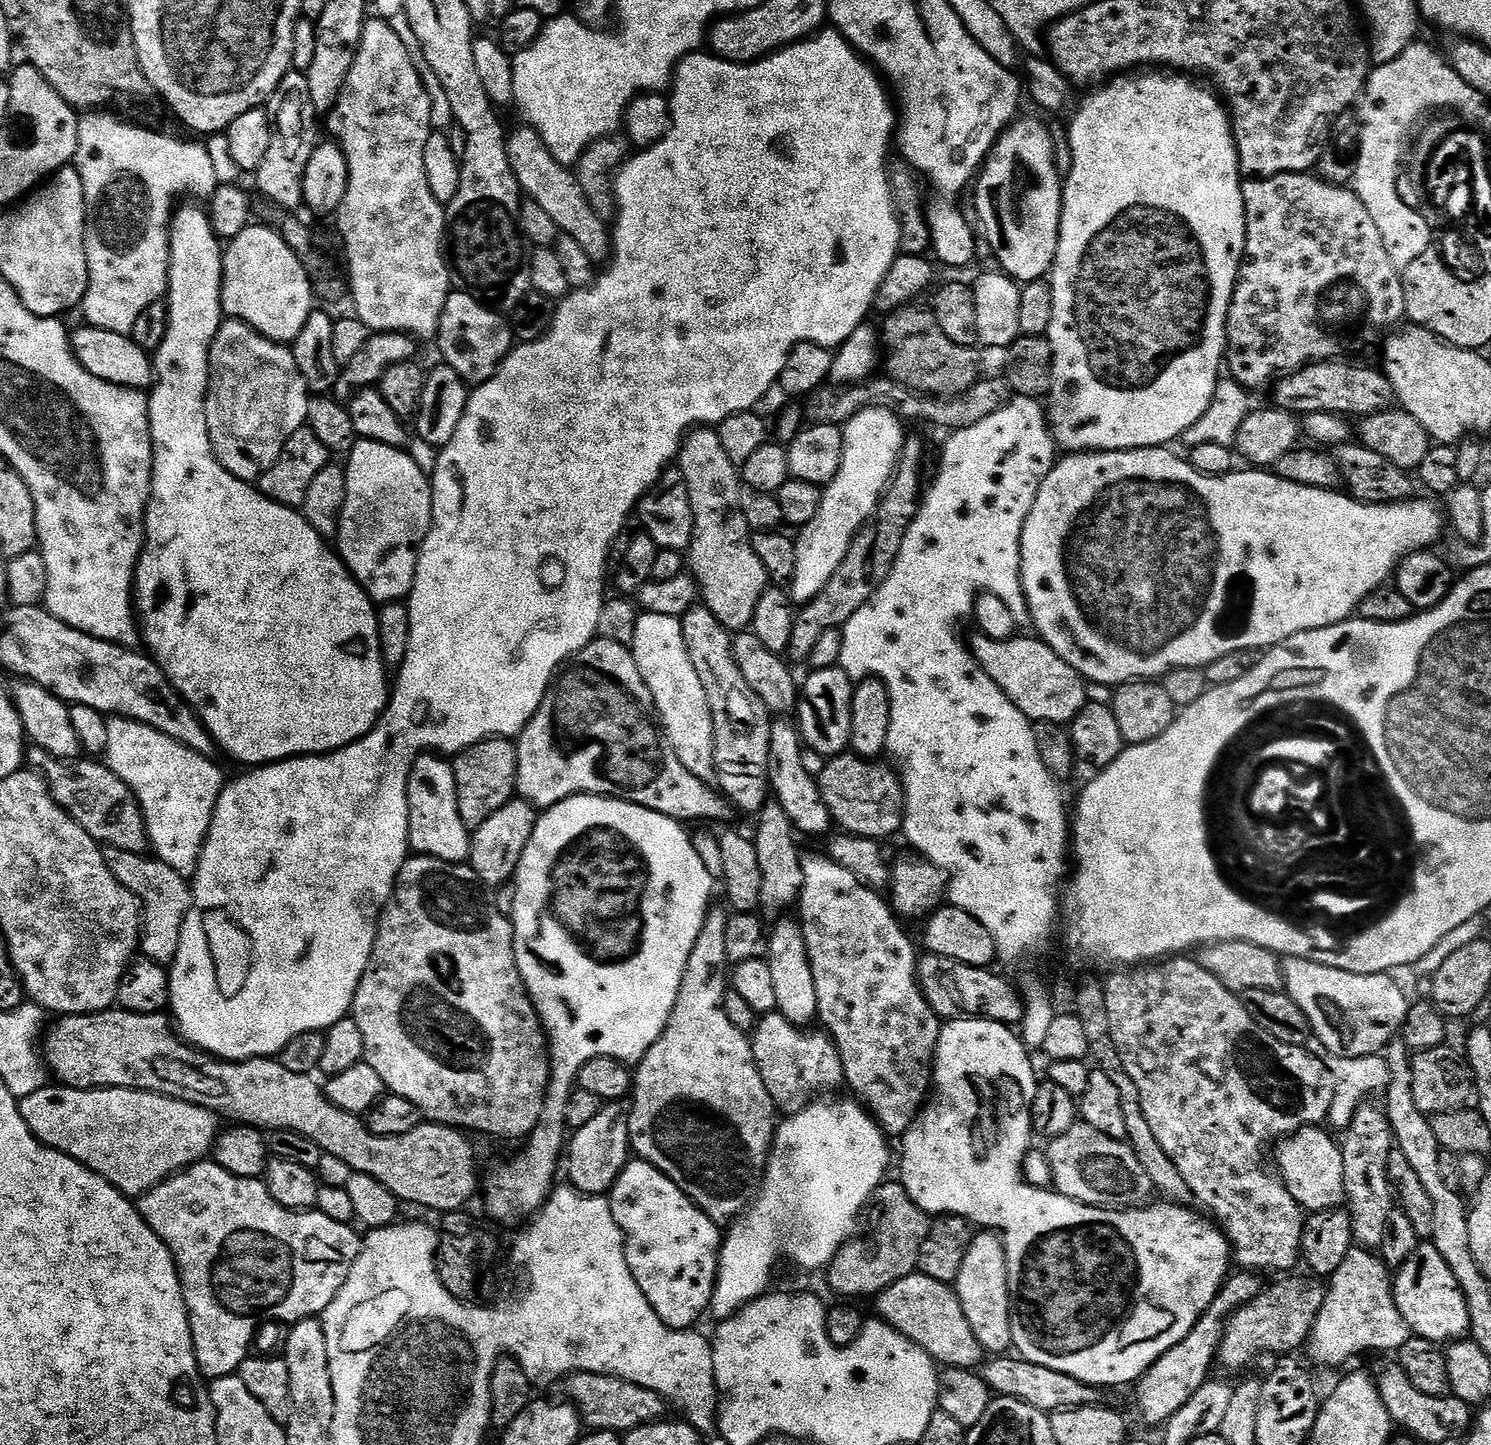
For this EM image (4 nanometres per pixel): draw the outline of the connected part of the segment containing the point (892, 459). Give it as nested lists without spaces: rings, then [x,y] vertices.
[[[867,408],[848,423],[843,425],[844,449],[842,450],[842,466],[838,466],[838,474],[822,488],[822,506],[818,506],[818,514],[805,528],[799,529],[795,537],[798,559],[794,561],[794,578],[790,585],[790,597],[793,605],[808,604],[834,578],[834,570],[842,566],[842,558],[846,558],[846,550],[858,534],[858,530],[874,514],[880,505],[888,483],[892,481],[906,439],[905,425],[900,417],[885,408]]]

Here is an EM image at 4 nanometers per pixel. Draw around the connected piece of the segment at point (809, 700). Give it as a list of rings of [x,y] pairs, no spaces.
[[[837,666],[809,671],[798,692],[798,727],[800,739],[810,750],[818,750],[825,758],[839,756],[850,745],[850,706],[854,698],[854,681]]]

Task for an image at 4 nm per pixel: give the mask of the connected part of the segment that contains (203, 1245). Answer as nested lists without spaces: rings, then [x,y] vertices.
[[[215,1162],[191,1164],[183,1172],[176,1173],[169,1180],[164,1180],[158,1186],[151,1188],[147,1194],[139,1197],[138,1207],[141,1218],[148,1223],[150,1230],[154,1230],[154,1234],[158,1234],[158,1238],[162,1238],[164,1245],[172,1252],[176,1272],[180,1275],[184,1305],[188,1311],[188,1325],[192,1331],[192,1345],[198,1362],[198,1370],[208,1382],[239,1373],[242,1362],[250,1355],[250,1349],[253,1347],[261,1325],[268,1321],[277,1321],[281,1325],[291,1326],[299,1320],[310,1320],[323,1314],[330,1306],[330,1302],[334,1302],[338,1290],[342,1290],[346,1278],[350,1278],[350,1266],[354,1266],[362,1247],[361,1233],[356,1233],[352,1224],[334,1222],[334,1218],[326,1218],[326,1214],[322,1214],[319,1210],[295,1212],[293,1208],[284,1208],[278,1202],[274,1202],[263,1179],[251,1180],[235,1176],[230,1174],[230,1170],[226,1170],[221,1164]]]

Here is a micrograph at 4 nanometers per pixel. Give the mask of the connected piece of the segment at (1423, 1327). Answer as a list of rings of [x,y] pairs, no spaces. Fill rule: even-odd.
[[[1421,1242],[1403,1266],[1395,1269],[1392,1293],[1412,1336],[1443,1345],[1469,1335],[1470,1316],[1466,1314],[1466,1302],[1458,1280],[1432,1243]]]

